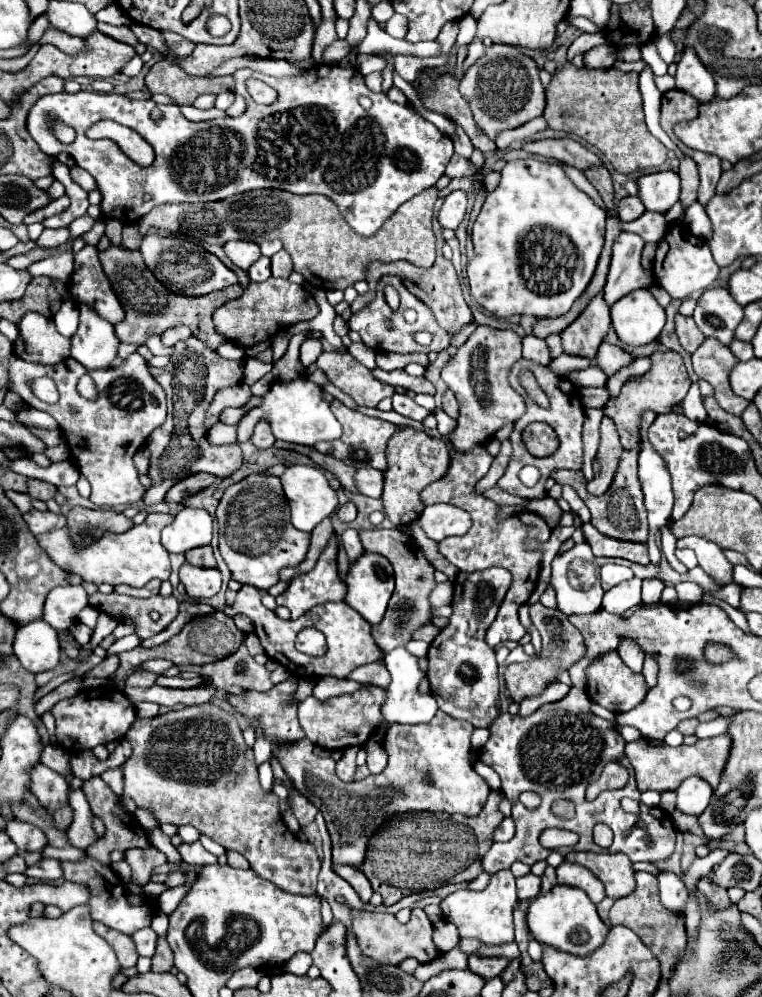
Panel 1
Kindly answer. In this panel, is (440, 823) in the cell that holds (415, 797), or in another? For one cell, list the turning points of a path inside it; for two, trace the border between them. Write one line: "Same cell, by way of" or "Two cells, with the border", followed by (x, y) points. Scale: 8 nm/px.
Two cells, with the border (365, 860), (371, 838), (393, 816), (402, 813), (432, 812), (459, 813), (468, 817), (477, 817), (483, 811), (487, 798), (492, 791)

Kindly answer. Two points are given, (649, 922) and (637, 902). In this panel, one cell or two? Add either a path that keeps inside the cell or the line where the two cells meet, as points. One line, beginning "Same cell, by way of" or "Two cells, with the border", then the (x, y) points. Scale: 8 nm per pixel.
Same cell, by way of (636, 915)

